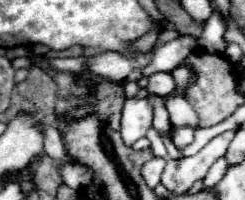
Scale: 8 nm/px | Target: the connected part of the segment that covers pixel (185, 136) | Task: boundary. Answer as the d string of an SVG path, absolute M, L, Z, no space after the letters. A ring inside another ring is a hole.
M175 126L173 144L181 150L181 148L185 148L185 146L189 146L193 142L193 136L195 136L195 128L191 128L191 126Z

